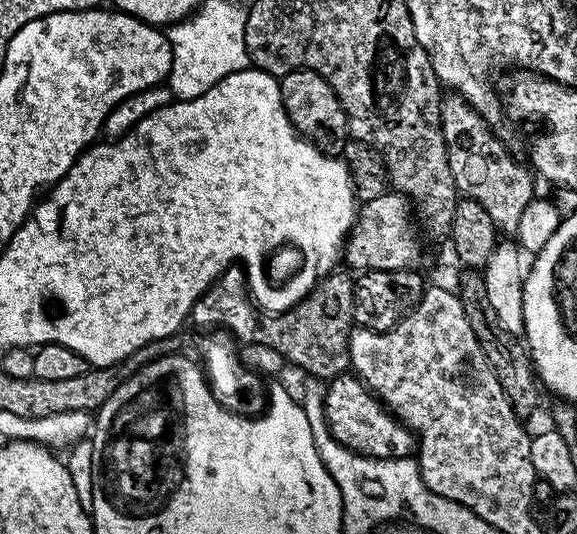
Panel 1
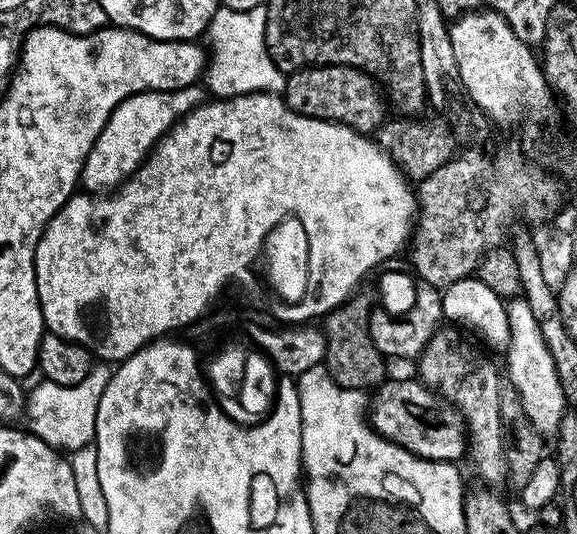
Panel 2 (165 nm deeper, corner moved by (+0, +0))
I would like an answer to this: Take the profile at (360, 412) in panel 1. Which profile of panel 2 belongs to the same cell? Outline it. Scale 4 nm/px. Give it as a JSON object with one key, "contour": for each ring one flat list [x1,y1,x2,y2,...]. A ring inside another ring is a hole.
{"contour":[[385,379,371,393,366,404,367,419,382,438,402,446,410,454,423,460,446,460,456,462,466,452,466,425,460,413,437,396,433,389,420,383,419,379]]}

